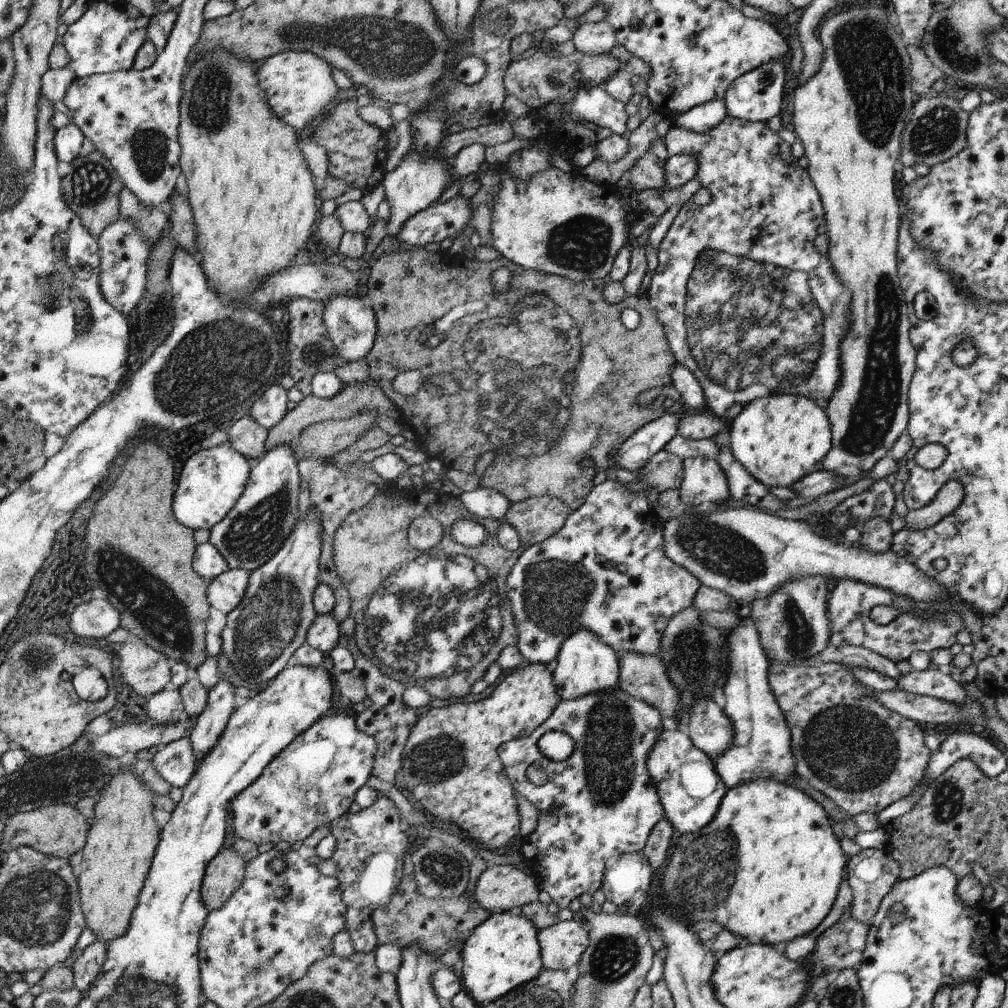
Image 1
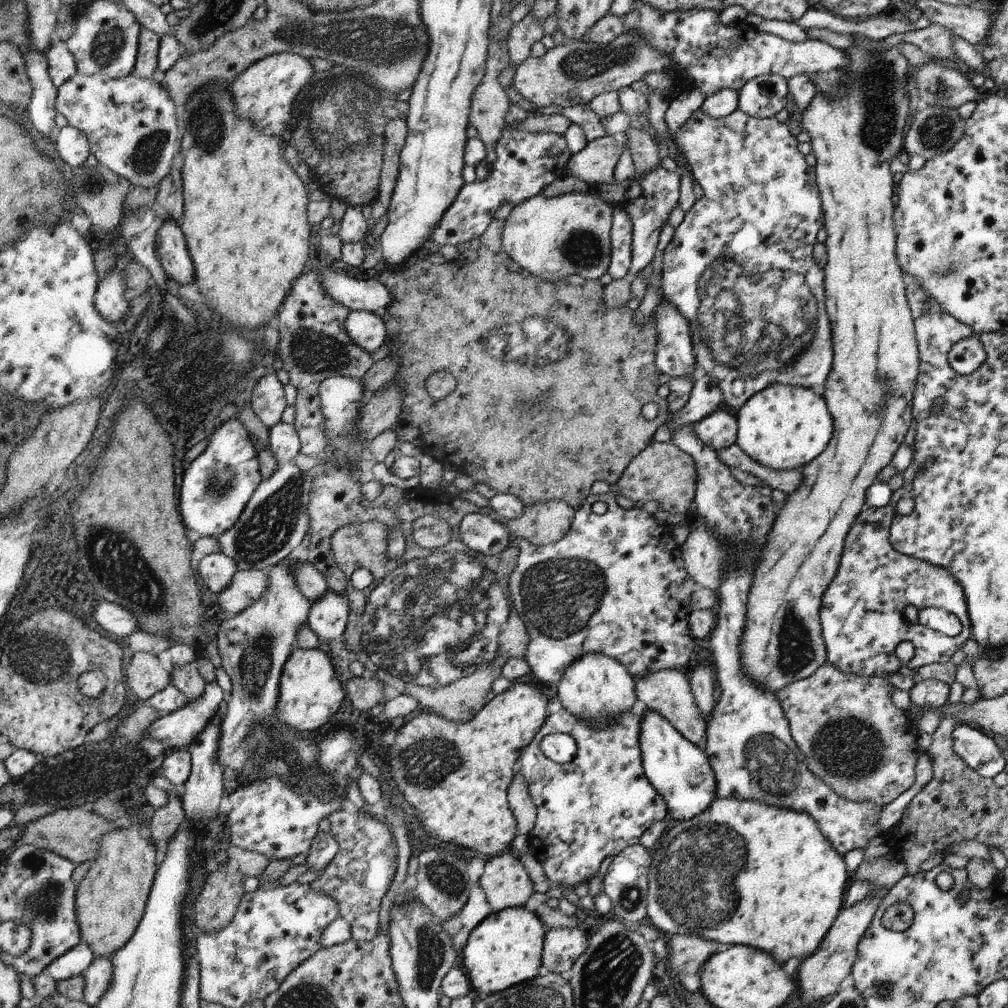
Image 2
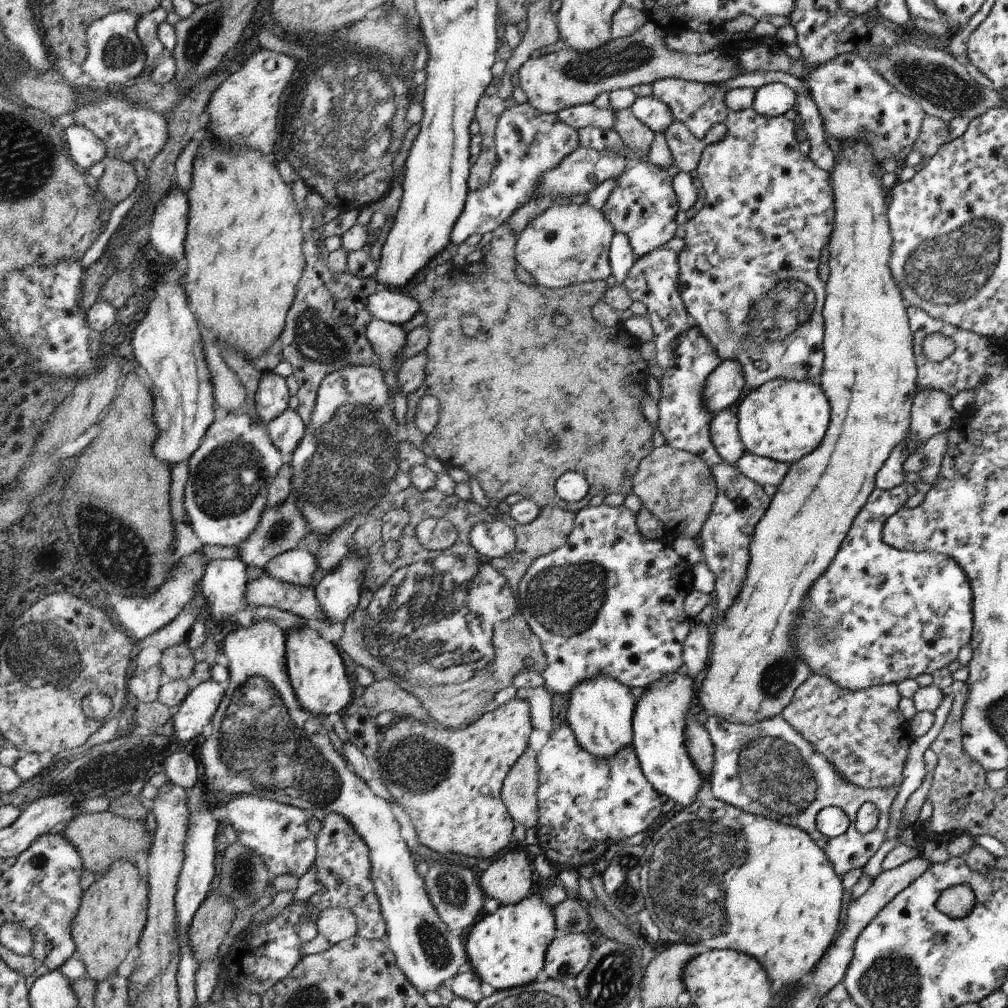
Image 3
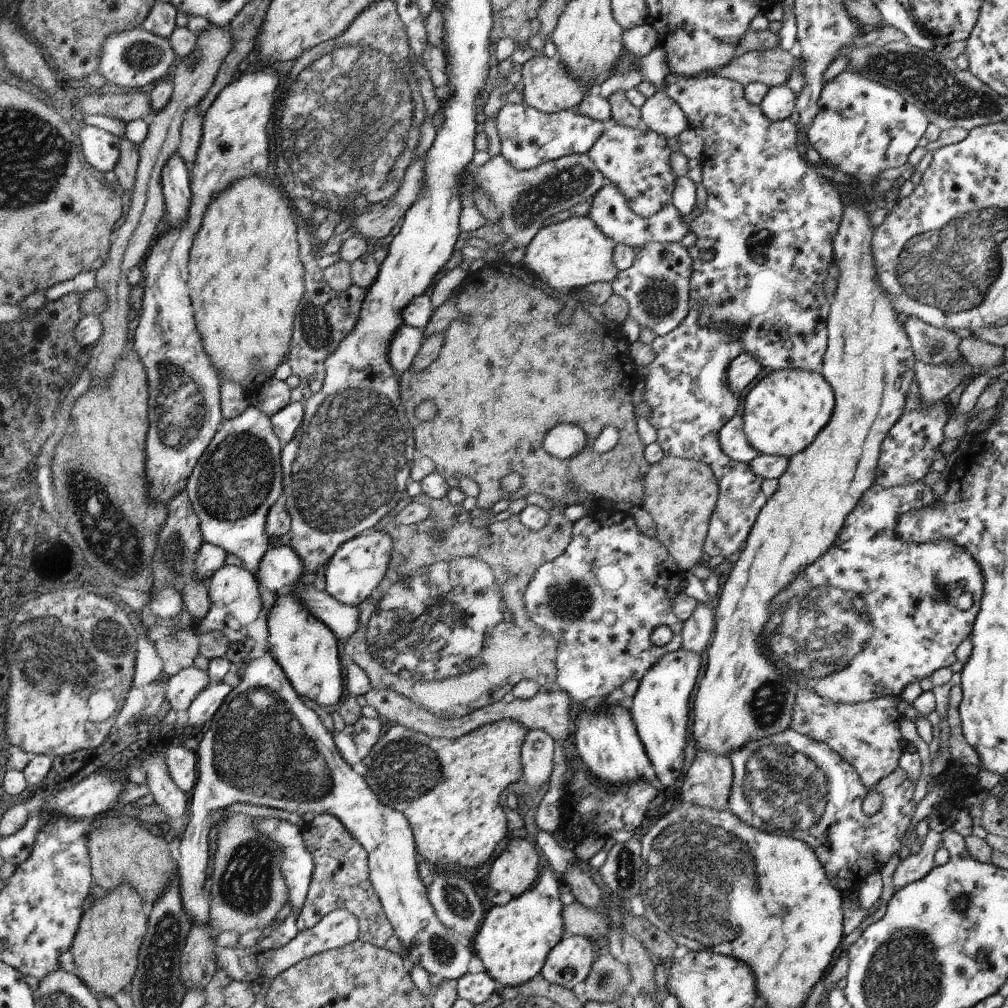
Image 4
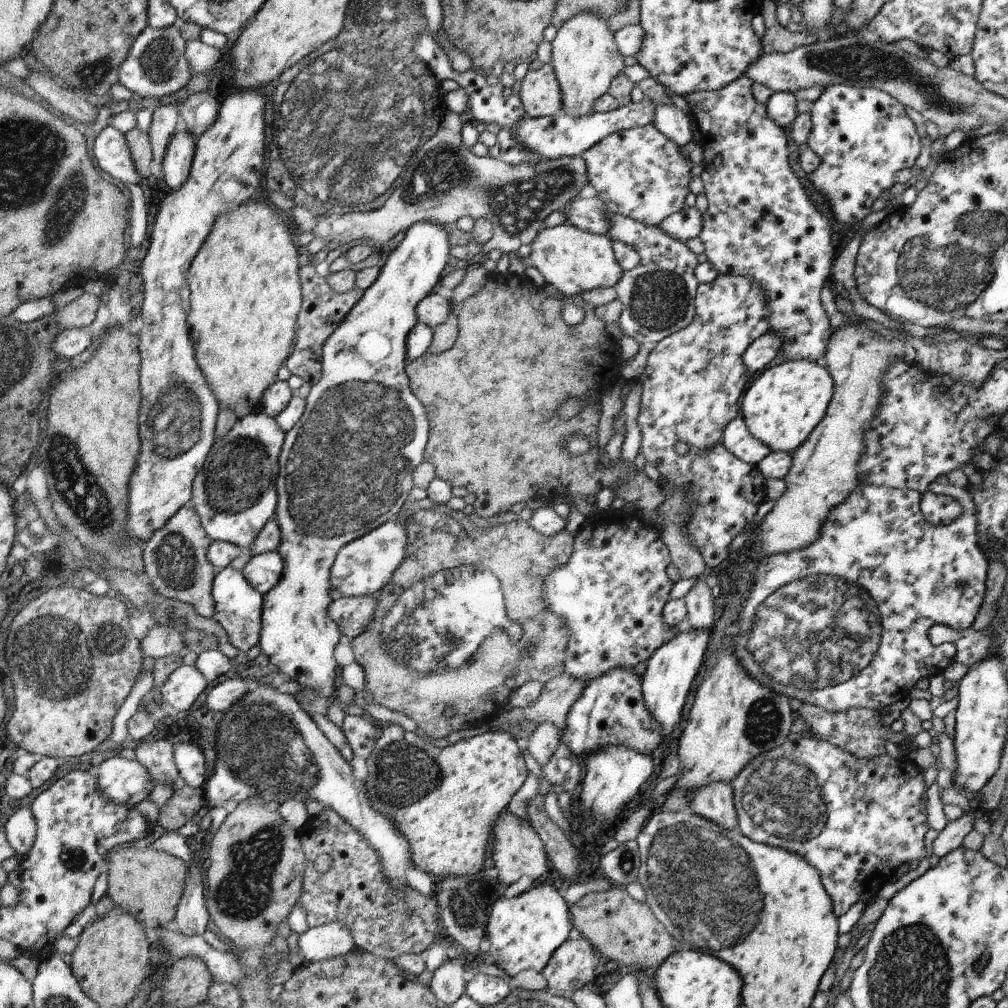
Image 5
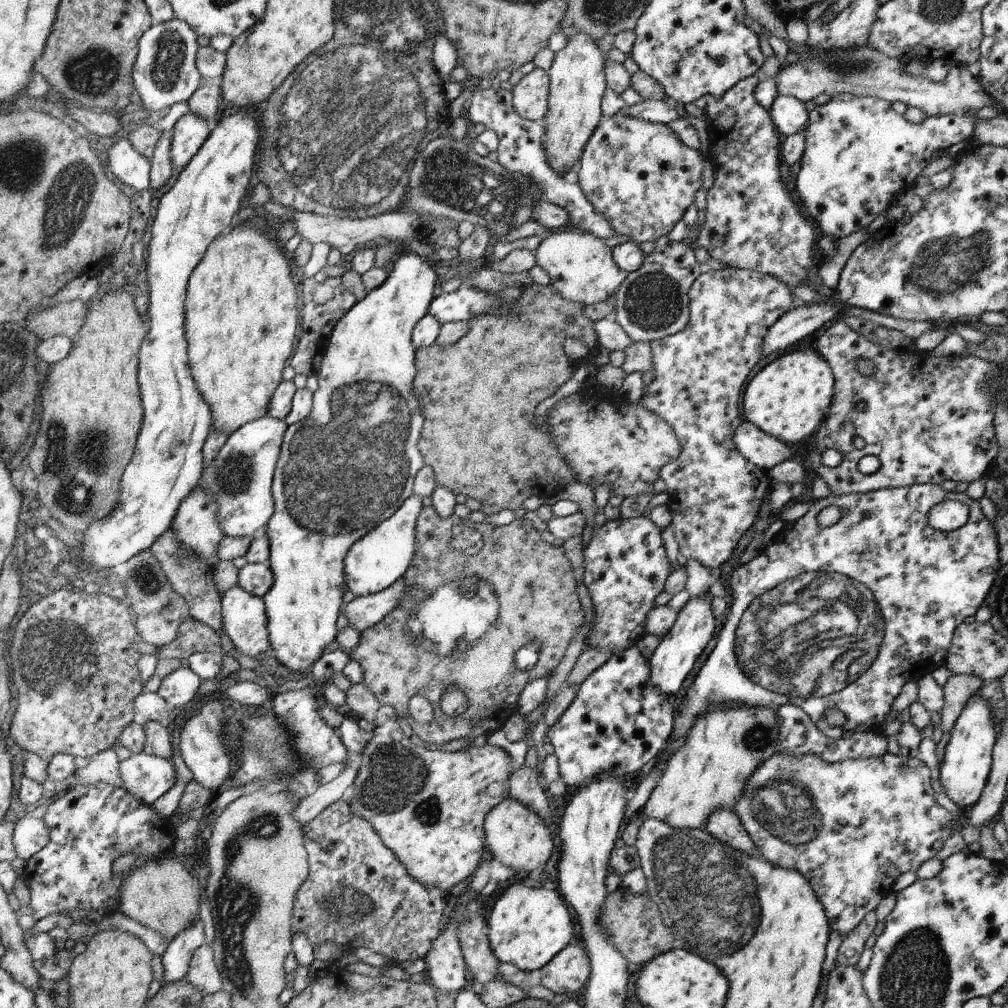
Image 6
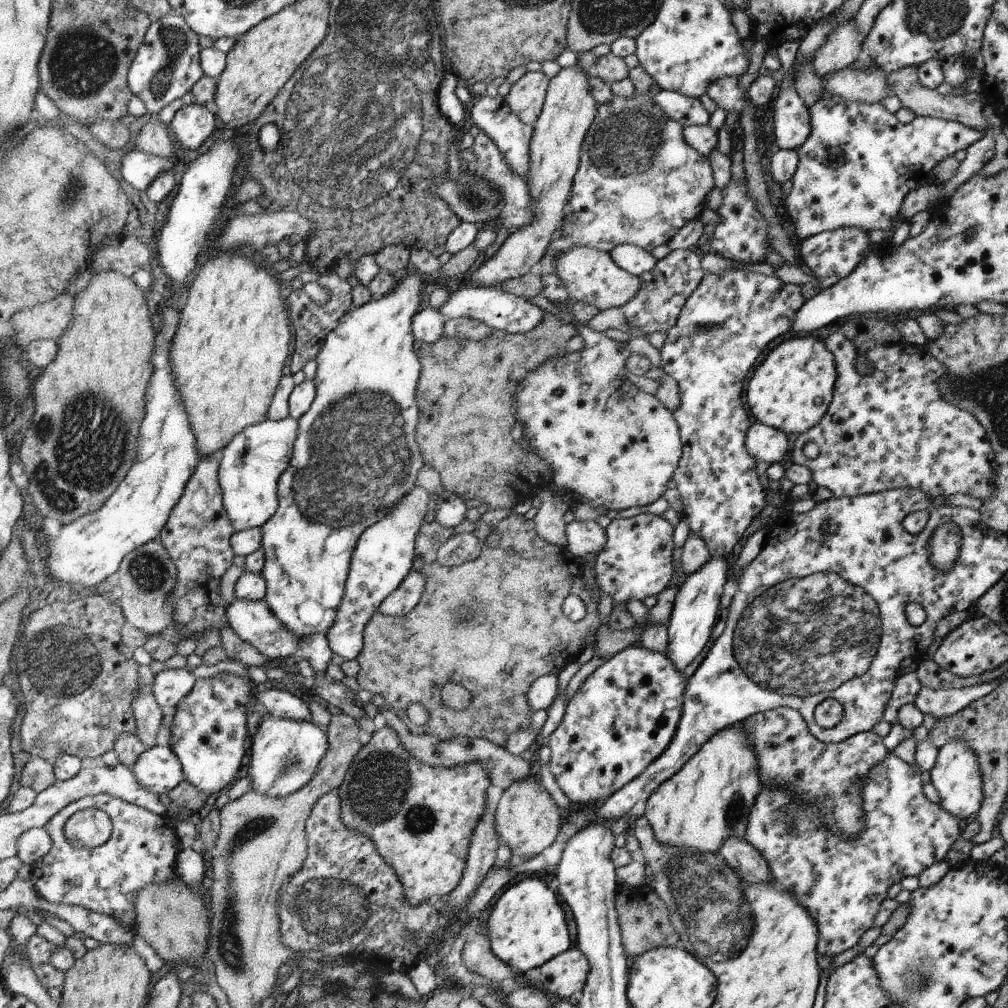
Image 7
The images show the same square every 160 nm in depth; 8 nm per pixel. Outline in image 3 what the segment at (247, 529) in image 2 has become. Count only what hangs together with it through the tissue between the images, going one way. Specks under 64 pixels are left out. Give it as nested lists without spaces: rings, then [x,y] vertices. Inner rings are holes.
[[[288,407],[278,418],[267,423],[266,427],[270,431],[270,440],[288,459],[303,439],[307,426],[302,417],[294,409]],[[290,496],[284,504],[268,507],[263,512],[262,522],[255,531],[238,547],[238,557],[248,567],[258,567],[265,570],[266,563],[275,556],[296,547],[296,544],[307,534],[307,522],[297,507],[296,498]]]

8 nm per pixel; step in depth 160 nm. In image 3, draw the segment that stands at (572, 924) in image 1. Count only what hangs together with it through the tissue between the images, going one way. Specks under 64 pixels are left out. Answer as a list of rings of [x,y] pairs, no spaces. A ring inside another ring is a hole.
[[[561,933],[547,950],[544,972],[551,979],[574,986],[575,978],[584,970],[592,954],[592,942],[586,933]]]

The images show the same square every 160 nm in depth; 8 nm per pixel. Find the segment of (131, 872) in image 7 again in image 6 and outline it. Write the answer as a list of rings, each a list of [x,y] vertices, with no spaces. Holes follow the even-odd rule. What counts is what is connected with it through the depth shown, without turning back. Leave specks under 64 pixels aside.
[[[96,783],[90,786],[80,785],[75,789],[68,790],[68,792],[61,794],[60,798],[56,798],[56,800],[50,804],[44,819],[51,828],[51,843],[44,850],[42,850],[42,852],[39,852],[36,856],[34,856],[34,858],[31,858],[28,861],[24,873],[26,882],[28,882],[28,886],[31,891],[32,901],[30,906],[35,911],[33,916],[36,920],[46,918],[46,916],[50,916],[50,914],[70,914],[77,908],[83,908],[89,911],[98,910],[103,913],[114,912],[118,910],[119,906],[119,894],[121,892],[122,880],[130,874],[129,871],[126,872],[123,877],[114,878],[114,876],[112,876],[112,864],[114,864],[114,860],[116,860],[116,858],[120,858],[120,856],[124,856],[126,854],[136,854],[136,856],[141,858],[138,858],[133,866],[140,866],[144,864],[144,862],[148,862],[148,860],[162,859],[168,856],[172,857],[174,854],[175,842],[177,838],[175,834],[175,826],[172,825],[171,820],[168,817],[162,817],[158,815],[158,813],[155,813],[155,810],[151,805],[147,805],[139,798],[132,796],[124,788],[119,789],[106,783]]]

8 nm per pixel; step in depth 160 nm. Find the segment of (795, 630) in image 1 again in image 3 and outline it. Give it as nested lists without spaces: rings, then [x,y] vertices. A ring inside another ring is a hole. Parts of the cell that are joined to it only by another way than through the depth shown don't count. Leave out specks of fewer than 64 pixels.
[[[851,139],[850,141],[840,141],[843,151],[843,157],[838,158],[834,170],[831,172],[831,187],[834,189],[835,199],[835,228],[832,231],[830,243],[828,243],[828,264],[830,267],[830,275],[827,284],[827,304],[824,307],[824,320],[827,324],[827,332],[824,335],[824,348],[826,352],[824,370],[818,383],[823,387],[823,391],[832,400],[832,432],[828,432],[828,440],[826,436],[820,444],[820,448],[816,448],[816,452],[810,452],[803,456],[804,460],[800,459],[796,463],[790,465],[790,472],[783,482],[777,487],[777,491],[772,497],[772,502],[767,508],[766,514],[758,526],[755,527],[754,538],[750,544],[750,564],[748,566],[747,578],[742,586],[742,590],[738,594],[734,602],[734,606],[730,606],[728,611],[723,614],[722,618],[717,619],[716,632],[711,637],[712,654],[709,656],[709,665],[706,672],[701,678],[699,692],[697,696],[699,709],[704,710],[710,717],[718,717],[729,723],[738,723],[744,725],[753,725],[760,721],[771,719],[781,714],[781,712],[792,702],[796,690],[804,682],[806,682],[812,673],[808,666],[799,657],[799,653],[792,647],[789,642],[789,635],[792,627],[795,625],[794,621],[798,616],[802,616],[804,602],[810,588],[814,586],[816,580],[824,575],[827,568],[830,567],[834,556],[842,544],[842,540],[846,538],[846,533],[850,530],[852,521],[856,518],[858,512],[863,510],[866,506],[867,500],[871,496],[871,492],[875,490],[875,480],[878,477],[878,472],[883,468],[883,464],[891,456],[891,452],[902,443],[906,436],[908,436],[908,428],[910,428],[910,406],[912,400],[916,396],[916,364],[914,364],[914,352],[912,352],[912,331],[907,315],[907,305],[903,300],[902,290],[898,290],[899,286],[892,276],[890,270],[890,258],[893,248],[893,238],[889,220],[886,220],[886,200],[884,200],[884,190],[880,186],[880,180],[874,176],[874,158],[875,154],[871,145],[867,144],[865,139]]]

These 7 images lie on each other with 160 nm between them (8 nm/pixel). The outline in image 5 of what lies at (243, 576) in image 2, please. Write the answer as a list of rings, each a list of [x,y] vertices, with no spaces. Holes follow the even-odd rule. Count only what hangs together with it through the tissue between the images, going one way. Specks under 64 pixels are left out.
[[[345,596],[331,602],[330,615],[340,625],[340,632],[351,640],[368,628],[373,621],[377,604],[375,596]]]

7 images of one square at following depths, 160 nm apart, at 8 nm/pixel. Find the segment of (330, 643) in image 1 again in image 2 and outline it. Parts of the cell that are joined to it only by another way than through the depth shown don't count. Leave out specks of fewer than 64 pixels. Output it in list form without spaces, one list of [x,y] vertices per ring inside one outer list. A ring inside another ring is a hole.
[[[328,588],[321,599],[312,602],[307,623],[320,640],[334,640],[344,634],[350,622],[350,604],[346,590],[337,593]]]

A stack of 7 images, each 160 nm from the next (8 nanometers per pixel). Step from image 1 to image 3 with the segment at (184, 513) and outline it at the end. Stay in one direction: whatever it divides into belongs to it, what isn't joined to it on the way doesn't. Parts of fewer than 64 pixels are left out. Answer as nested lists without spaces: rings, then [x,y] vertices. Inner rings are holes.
[[[245,410],[228,413],[222,420],[211,424],[202,446],[188,460],[189,477],[185,484],[184,502],[187,518],[192,530],[203,546],[238,547],[255,531],[262,522],[263,512],[268,507],[270,486],[280,474],[284,474],[287,459],[270,440],[270,431],[264,422],[254,422]]]

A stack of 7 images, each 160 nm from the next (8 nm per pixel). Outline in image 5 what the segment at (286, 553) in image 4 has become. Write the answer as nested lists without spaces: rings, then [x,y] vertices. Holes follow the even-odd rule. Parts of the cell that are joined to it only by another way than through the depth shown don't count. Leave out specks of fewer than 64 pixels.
[[[277,551],[254,555],[243,568],[243,575],[261,595],[274,588],[280,580],[284,561]]]

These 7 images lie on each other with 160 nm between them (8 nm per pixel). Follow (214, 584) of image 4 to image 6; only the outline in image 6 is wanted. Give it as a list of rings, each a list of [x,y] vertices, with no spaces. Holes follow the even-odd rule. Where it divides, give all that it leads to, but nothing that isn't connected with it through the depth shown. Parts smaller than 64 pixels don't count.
[[[237,584],[221,595],[221,615],[223,616],[223,632],[231,638],[236,650],[256,658],[270,656],[272,648],[263,597],[254,596]]]

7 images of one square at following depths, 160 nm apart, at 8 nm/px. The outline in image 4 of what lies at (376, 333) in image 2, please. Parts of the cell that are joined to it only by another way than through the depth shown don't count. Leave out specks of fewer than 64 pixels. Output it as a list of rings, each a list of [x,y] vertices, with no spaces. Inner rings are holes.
[[[404,324],[396,331],[395,338],[391,340],[391,350],[388,353],[396,376],[400,376],[412,368],[425,339],[425,332],[421,328]]]

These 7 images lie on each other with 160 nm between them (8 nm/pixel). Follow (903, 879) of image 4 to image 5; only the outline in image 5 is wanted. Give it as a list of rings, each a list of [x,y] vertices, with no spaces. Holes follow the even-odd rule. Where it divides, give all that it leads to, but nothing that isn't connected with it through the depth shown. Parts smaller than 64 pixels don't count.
[[[973,812],[963,813],[960,818],[954,819],[946,825],[946,828],[939,832],[934,840],[933,852],[943,858],[953,850],[963,846],[963,838],[975,828]]]

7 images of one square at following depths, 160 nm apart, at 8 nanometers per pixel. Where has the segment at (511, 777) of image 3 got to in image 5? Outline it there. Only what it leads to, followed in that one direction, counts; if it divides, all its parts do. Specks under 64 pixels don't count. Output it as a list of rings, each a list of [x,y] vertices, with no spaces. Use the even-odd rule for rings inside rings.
[[[550,721],[538,724],[534,732],[525,741],[530,754],[540,766],[544,766],[553,756],[560,743],[559,728]]]

